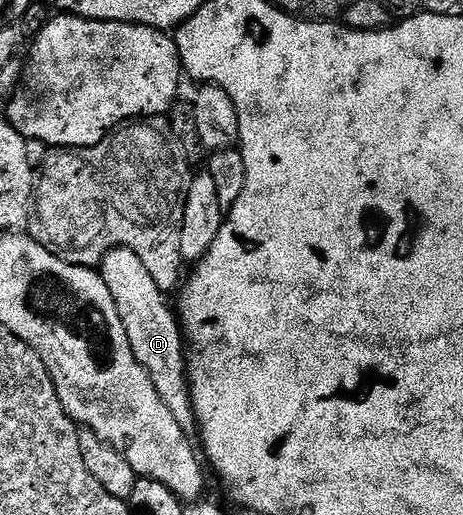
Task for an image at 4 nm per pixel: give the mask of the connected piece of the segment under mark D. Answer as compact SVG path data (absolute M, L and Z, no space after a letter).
M115 247L104 257L101 274L105 285L109 285L109 293L113 293L113 301L117 301L117 313L121 317L121 325L125 325L125 333L129 337L129 345L133 349L133 357L149 373L153 387L161 393L169 411L177 420L177 425L188 433L197 427L195 405L192 399L191 376L187 373L189 348L185 342L183 328L176 312L167 304L168 296L153 281L153 273L145 269L141 257L128 247Z

